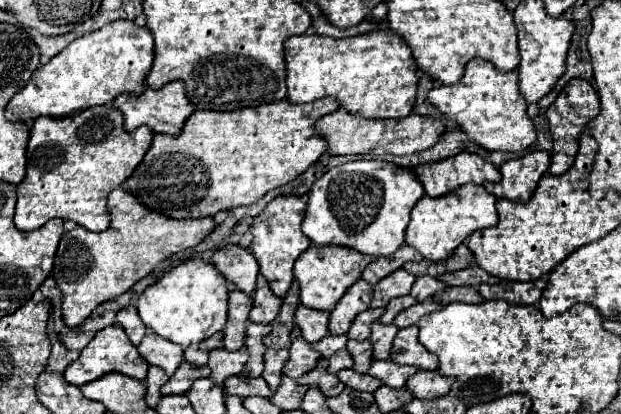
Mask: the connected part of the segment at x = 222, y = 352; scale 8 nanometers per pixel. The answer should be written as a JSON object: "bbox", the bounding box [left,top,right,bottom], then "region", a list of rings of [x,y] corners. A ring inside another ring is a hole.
{"bbox":[208,349,248,385],"region":[[[216,349],[216,351],[210,351],[210,361],[208,361],[208,367],[212,367],[212,375],[210,379],[216,383],[216,385],[222,385],[228,377],[232,375],[240,375],[244,365],[248,361],[248,353],[242,349],[242,351],[226,351],[226,349]]]}

